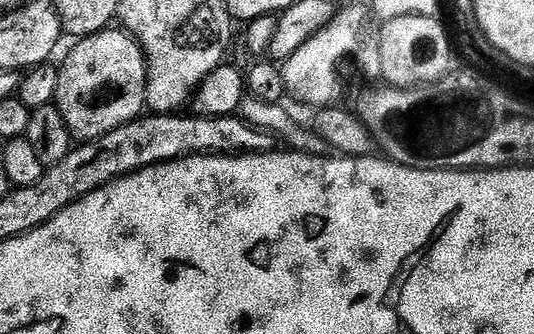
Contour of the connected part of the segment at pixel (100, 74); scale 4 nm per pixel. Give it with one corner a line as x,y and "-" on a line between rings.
107,27
101,33
81,38
58,74
56,108
71,134
82,143
135,121
146,109
147,57
129,33
114,28

